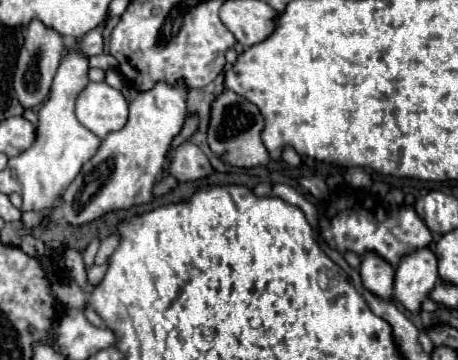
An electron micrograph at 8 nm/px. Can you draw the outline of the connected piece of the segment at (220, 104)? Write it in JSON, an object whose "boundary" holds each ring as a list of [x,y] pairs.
{"boundary":[[[222,90],[222,94],[212,102],[212,120],[208,128],[210,150],[230,166],[266,168],[270,158],[268,158],[266,146],[260,140],[262,128],[264,128],[264,120],[260,116],[260,110],[254,104],[234,94],[232,90]]]}

